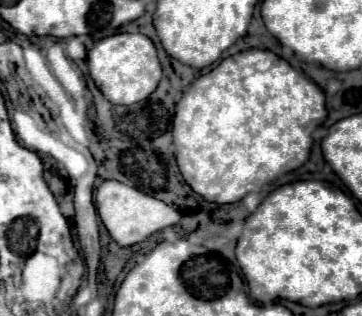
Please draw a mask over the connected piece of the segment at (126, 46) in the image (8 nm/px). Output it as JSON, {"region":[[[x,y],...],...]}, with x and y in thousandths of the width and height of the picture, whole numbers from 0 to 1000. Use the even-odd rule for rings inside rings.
{"region":[[[320,104],[254,142],[238,180],[260,269],[309,332],[370,332],[414,307],[448,244],[448,212],[425,136],[392,104]]]}

